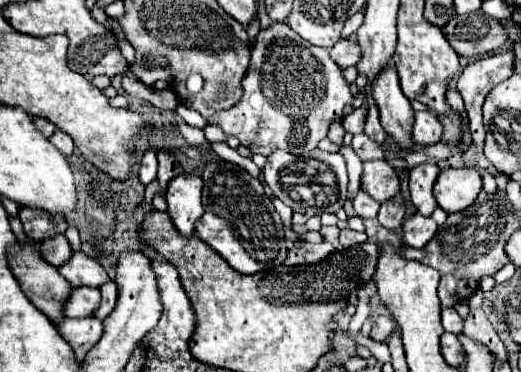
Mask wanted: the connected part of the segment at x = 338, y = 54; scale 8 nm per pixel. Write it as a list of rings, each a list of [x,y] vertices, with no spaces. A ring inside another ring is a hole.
[[[341,39],[337,45],[331,47],[331,59],[341,67],[347,69],[351,65],[357,65],[361,59],[361,47],[351,43],[351,39]]]

